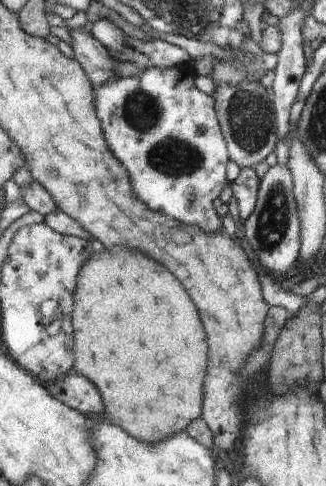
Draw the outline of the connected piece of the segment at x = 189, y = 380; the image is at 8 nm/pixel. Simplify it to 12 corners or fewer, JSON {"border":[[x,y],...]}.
{"border":[[93,252],[75,369],[153,443],[201,415],[207,335],[164,265]]}

